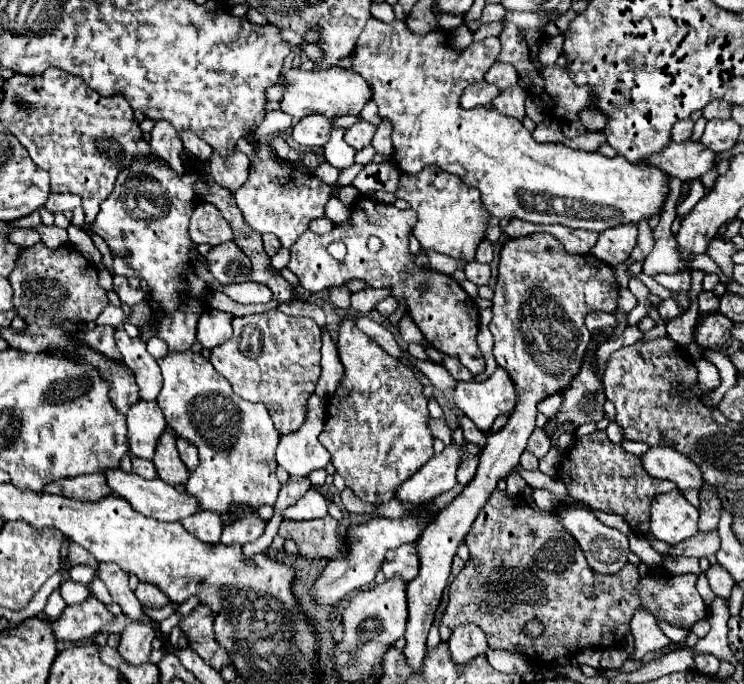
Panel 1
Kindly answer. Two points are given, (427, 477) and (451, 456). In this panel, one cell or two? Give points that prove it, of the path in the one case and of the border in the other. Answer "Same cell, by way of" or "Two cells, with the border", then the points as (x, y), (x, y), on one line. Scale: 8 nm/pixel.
Same cell, by way of (439, 464)

